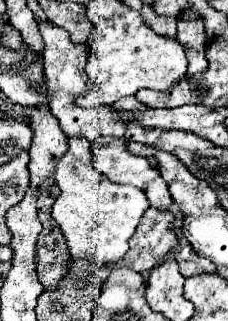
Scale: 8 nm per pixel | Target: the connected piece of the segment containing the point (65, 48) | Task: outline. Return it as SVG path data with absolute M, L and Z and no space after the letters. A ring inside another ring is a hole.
M39 22L39 30L45 42L43 50L43 62L45 62L45 78L47 78L47 92L49 92L49 106L51 114L59 120L59 126L65 130L67 136L79 134L85 136L89 142L95 142L95 138L101 136L123 136L125 126L115 116L117 110L113 106L95 106L95 108L79 108L75 104L77 96L83 96L89 90L89 80L85 74L87 64L87 48L73 44L69 40L67 30L51 24L51 22Z

